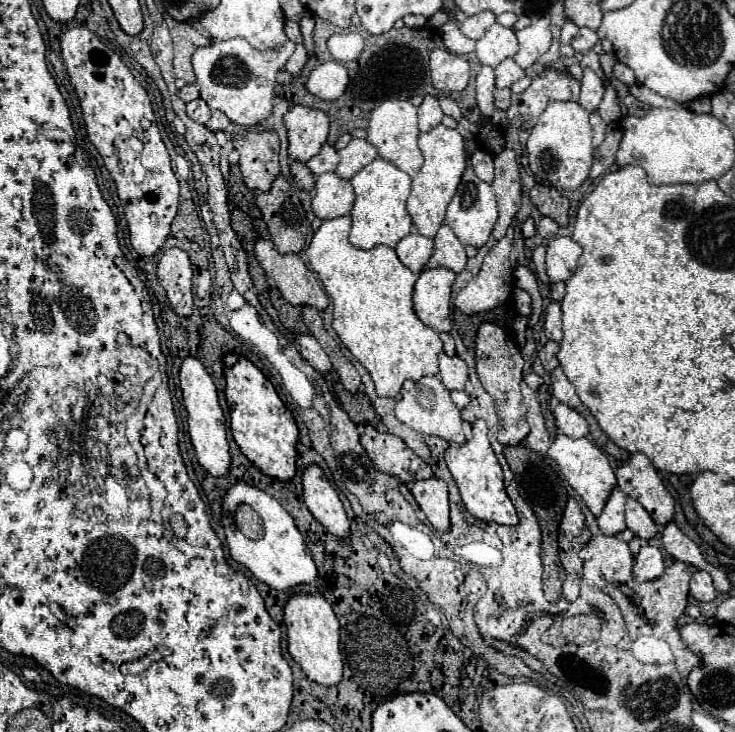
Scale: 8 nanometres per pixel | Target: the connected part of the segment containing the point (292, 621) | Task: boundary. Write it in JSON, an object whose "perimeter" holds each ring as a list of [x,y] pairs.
{"perimeter":[[[295,595],[285,605],[285,625],[287,625],[287,649],[303,673],[317,685],[339,685],[343,677],[343,657],[339,649],[341,627],[325,597],[319,595]]]}

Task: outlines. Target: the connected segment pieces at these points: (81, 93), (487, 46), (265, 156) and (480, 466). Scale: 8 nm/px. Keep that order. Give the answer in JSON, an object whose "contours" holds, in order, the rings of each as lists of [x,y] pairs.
{"contours":[[[[71,27],[61,35],[61,53],[81,103],[89,139],[117,183],[117,193],[129,223],[131,245],[139,255],[153,257],[169,237],[169,227],[179,205],[179,181],[171,169],[171,159],[161,139],[149,95],[115,51],[85,27]]],[[[495,23],[475,45],[475,53],[483,65],[497,67],[503,59],[517,53],[517,37],[513,29]]],[[[275,131],[237,133],[235,149],[239,151],[239,167],[243,183],[249,189],[269,191],[279,175],[279,137]]],[[[483,419],[475,421],[473,427],[473,437],[469,441],[465,441],[463,445],[449,445],[445,455],[447,467],[459,487],[459,493],[463,497],[463,503],[467,507],[467,511],[481,521],[495,521],[499,525],[517,525],[517,511],[511,503],[511,499],[505,493],[503,487],[503,473],[501,473],[501,465],[491,449],[491,443],[487,439],[487,425],[483,423]]]]}

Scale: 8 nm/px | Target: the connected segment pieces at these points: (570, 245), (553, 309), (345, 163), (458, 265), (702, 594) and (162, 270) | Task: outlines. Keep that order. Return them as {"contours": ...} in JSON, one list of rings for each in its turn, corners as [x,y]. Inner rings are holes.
{"contours":[[[[555,237],[547,245],[547,275],[553,283],[567,281],[581,257],[581,247],[571,237]]],[[[551,301],[547,311],[545,311],[545,335],[551,341],[561,341],[563,331],[561,331],[561,305],[559,301]]],[[[351,139],[347,147],[339,151],[339,155],[341,161],[335,173],[341,179],[351,179],[355,173],[359,173],[365,165],[369,165],[377,157],[377,151],[371,143],[367,143],[367,139]]],[[[441,225],[441,229],[435,235],[435,251],[429,263],[425,265],[425,269],[447,267],[455,273],[461,273],[465,269],[465,263],[467,263],[467,255],[465,255],[463,243],[455,237],[451,227]]],[[[695,571],[691,577],[691,597],[697,601],[713,601],[717,597],[717,591],[713,587],[713,579],[707,571]]],[[[171,247],[171,249],[163,251],[163,255],[159,259],[157,277],[167,293],[167,299],[171,303],[173,311],[181,317],[191,317],[193,269],[191,269],[189,255],[179,247]]]]}

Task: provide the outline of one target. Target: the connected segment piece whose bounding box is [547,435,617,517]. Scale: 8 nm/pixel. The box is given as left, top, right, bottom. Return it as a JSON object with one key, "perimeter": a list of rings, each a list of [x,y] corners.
{"perimeter":[[[557,435],[553,441],[551,441],[551,447],[547,451],[547,455],[557,463],[557,467],[561,469],[563,477],[567,479],[567,483],[583,497],[583,501],[587,503],[589,511],[599,517],[599,513],[603,511],[605,507],[605,501],[607,497],[611,495],[613,487],[617,485],[617,479],[615,479],[615,473],[609,465],[609,459],[607,455],[587,437],[581,437],[581,439],[571,439],[567,435]]]}

